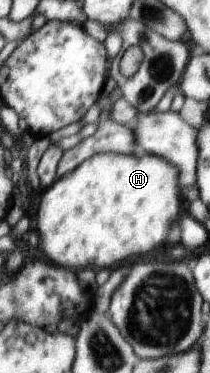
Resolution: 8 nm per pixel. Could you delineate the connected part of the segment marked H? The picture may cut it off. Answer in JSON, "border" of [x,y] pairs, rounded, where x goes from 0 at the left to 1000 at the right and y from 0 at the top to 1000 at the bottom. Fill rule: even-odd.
{"border":[[[676,405],[452,416],[210,515],[157,584],[157,606],[186,627],[186,657],[243,702],[362,729],[424,716],[533,724],[633,686],[700,681],[729,665],[795,654],[786,643],[833,592],[833,574],[852,568],[852,480],[857,453],[776,418]]]}

